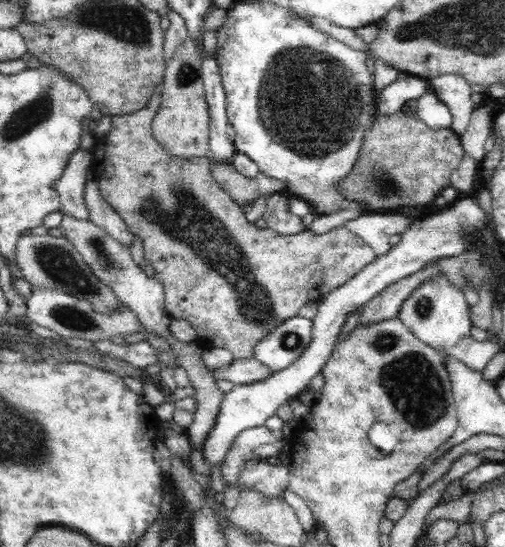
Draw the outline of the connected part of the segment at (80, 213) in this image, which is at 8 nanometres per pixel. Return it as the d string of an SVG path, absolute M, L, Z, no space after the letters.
M79 148L67 161L66 169L56 183L60 208L78 220L89 220L82 193L87 181L87 172L92 169L93 163L92 153Z

